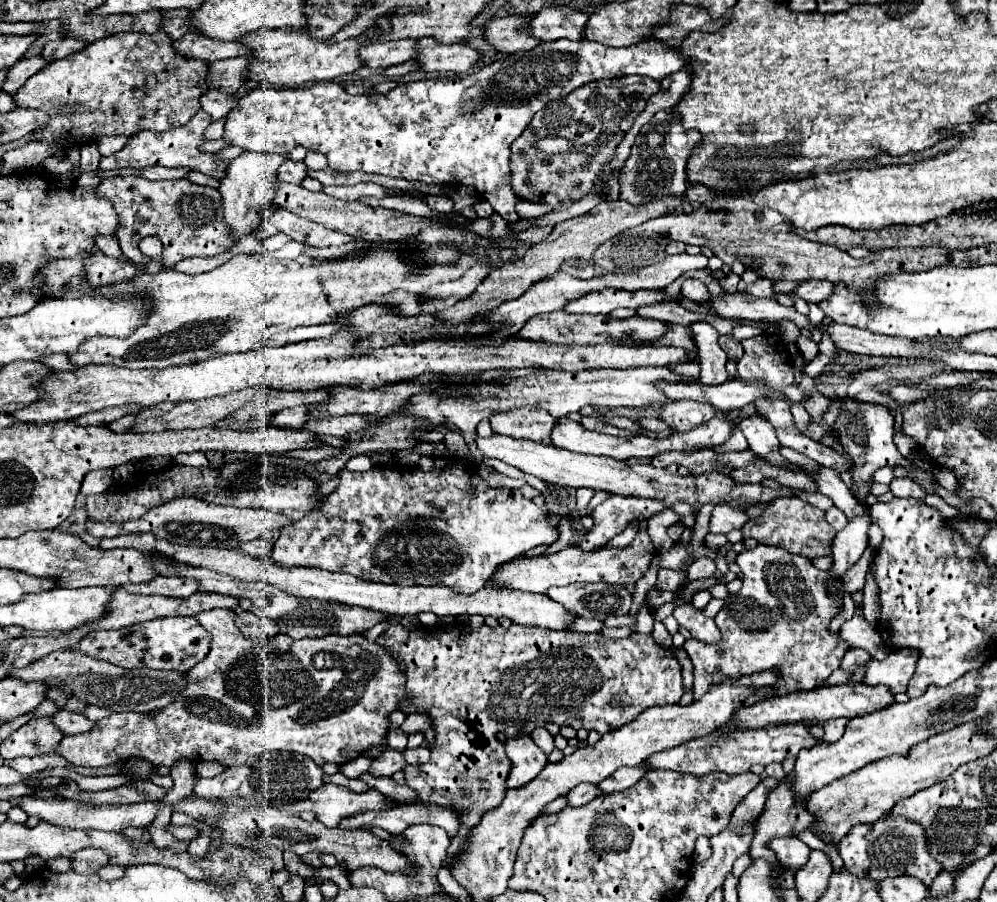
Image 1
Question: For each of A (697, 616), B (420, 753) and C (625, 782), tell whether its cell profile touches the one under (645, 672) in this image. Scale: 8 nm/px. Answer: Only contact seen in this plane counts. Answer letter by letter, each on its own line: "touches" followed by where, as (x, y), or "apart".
A: apart
B: touches (423, 762)
C: apart

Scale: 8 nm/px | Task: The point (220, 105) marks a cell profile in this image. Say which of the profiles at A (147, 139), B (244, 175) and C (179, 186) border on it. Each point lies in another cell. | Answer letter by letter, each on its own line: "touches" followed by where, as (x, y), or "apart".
A: touches (207, 113)
B: apart
C: apart

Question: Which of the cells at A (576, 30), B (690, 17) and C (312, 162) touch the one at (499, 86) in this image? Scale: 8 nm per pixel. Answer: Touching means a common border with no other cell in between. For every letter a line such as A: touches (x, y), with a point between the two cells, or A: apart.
A: touches (563, 37)
B: touches (665, 41)
C: touches (321, 153)

